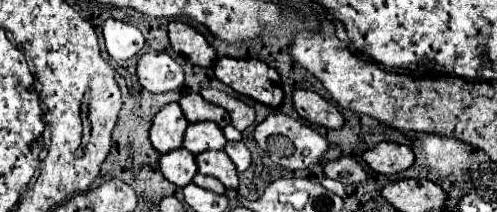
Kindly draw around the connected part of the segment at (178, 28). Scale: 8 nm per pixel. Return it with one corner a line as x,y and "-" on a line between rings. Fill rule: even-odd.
172,21
168,25
168,35
170,35
170,43
172,43
174,51
178,55
184,55
186,59
190,59
194,65
206,69
216,63
216,59
218,59
216,51
204,39
204,35
200,31
196,31
192,25

